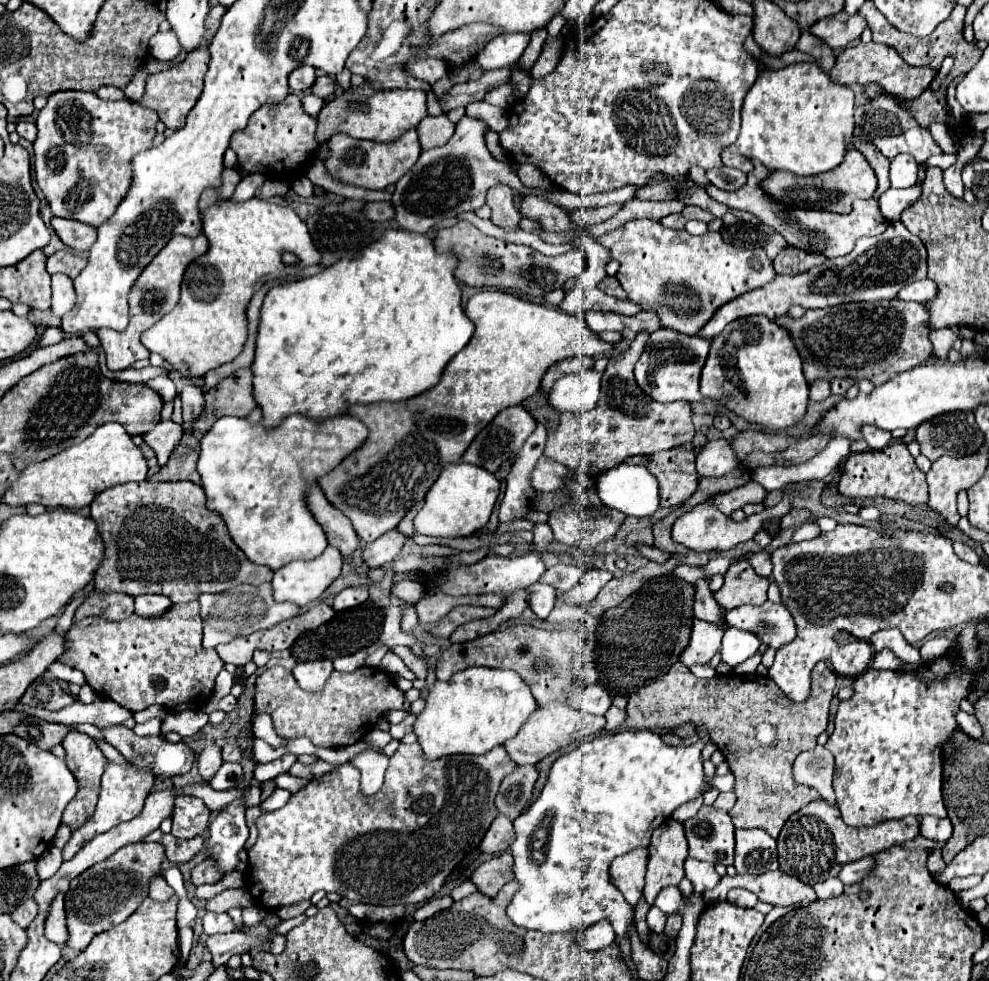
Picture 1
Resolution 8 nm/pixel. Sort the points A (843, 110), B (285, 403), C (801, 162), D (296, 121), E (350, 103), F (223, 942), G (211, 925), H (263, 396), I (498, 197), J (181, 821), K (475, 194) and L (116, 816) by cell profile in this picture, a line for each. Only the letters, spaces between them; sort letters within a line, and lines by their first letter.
A C
B H
D
E
F
G
I
J
K
L

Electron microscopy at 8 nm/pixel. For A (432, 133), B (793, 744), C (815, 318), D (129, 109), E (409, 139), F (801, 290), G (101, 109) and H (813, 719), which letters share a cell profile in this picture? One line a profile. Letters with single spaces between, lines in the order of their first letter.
A
B H
C
D G
E
F

